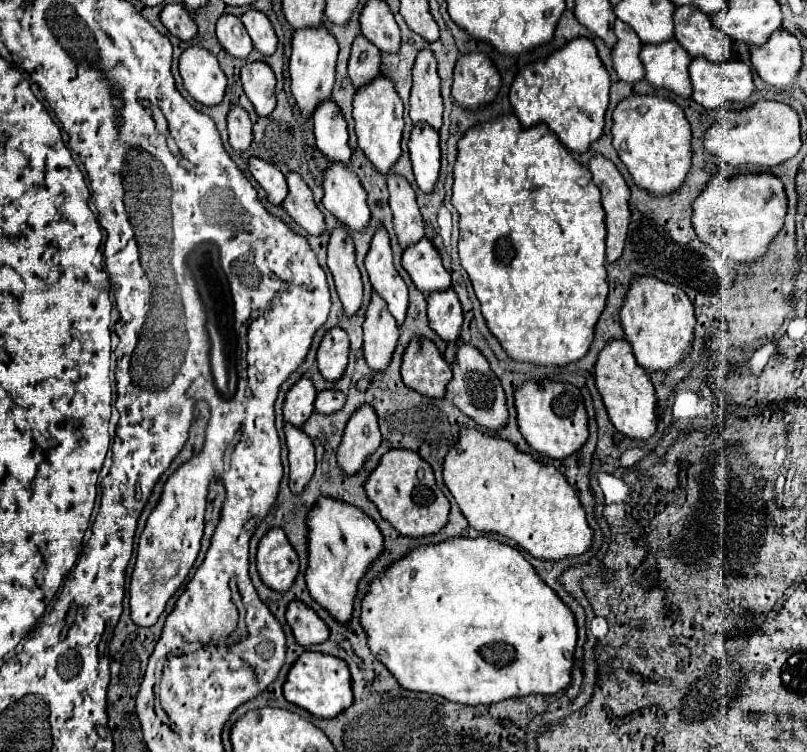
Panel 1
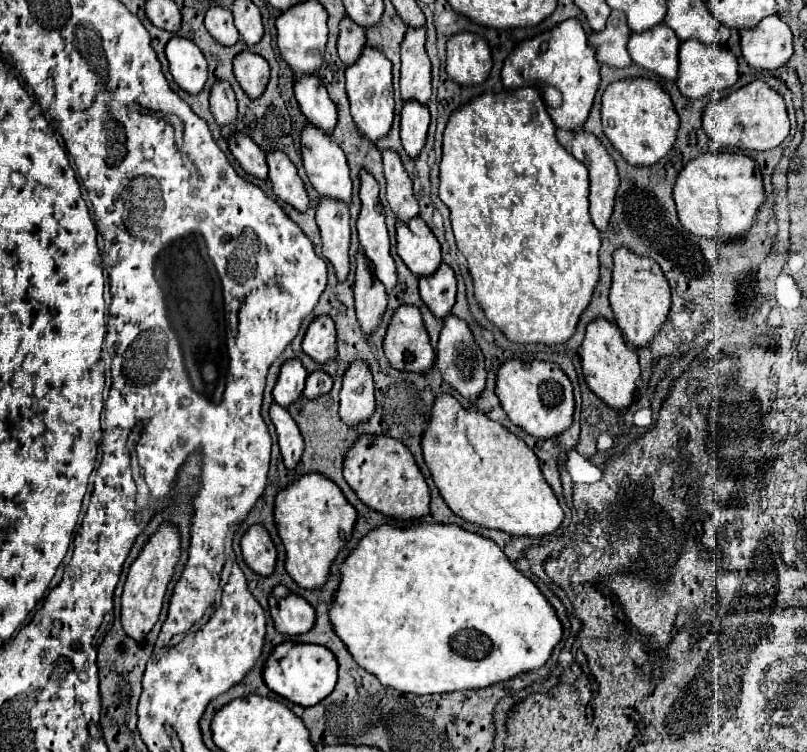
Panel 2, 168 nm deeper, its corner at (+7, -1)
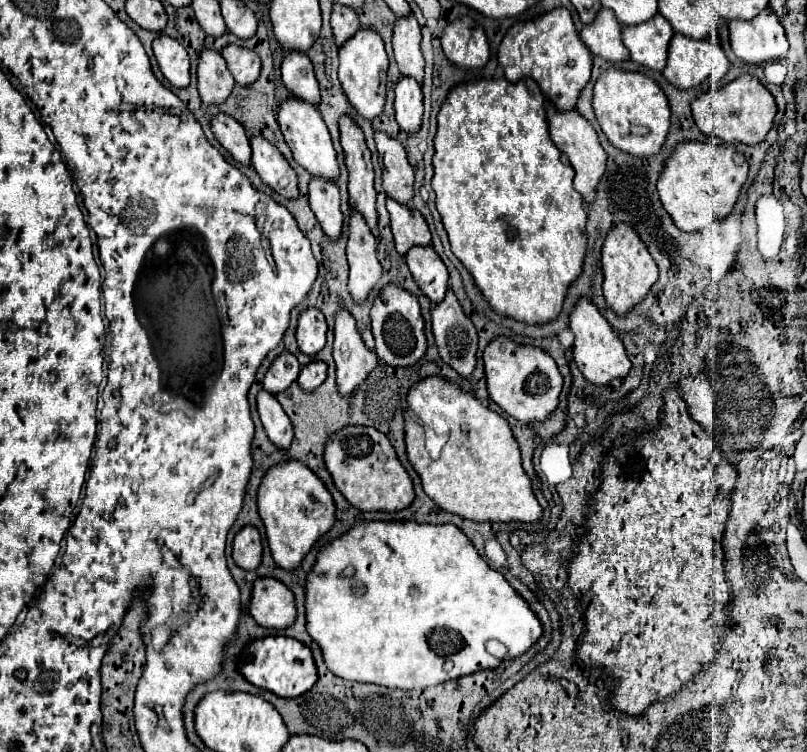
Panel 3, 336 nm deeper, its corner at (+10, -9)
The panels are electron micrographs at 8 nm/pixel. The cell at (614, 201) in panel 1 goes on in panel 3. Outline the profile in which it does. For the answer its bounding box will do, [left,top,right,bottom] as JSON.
[547,102,607,202]

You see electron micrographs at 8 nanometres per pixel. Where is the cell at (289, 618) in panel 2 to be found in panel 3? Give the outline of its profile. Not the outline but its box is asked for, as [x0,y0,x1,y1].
[249,578,295,628]

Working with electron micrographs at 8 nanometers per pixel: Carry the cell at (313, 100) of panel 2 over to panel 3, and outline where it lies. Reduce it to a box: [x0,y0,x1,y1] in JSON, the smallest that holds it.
[281,52,319,106]

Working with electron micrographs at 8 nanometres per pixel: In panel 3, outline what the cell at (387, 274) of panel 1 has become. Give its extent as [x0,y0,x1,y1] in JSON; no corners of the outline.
[341,116,379,238]

